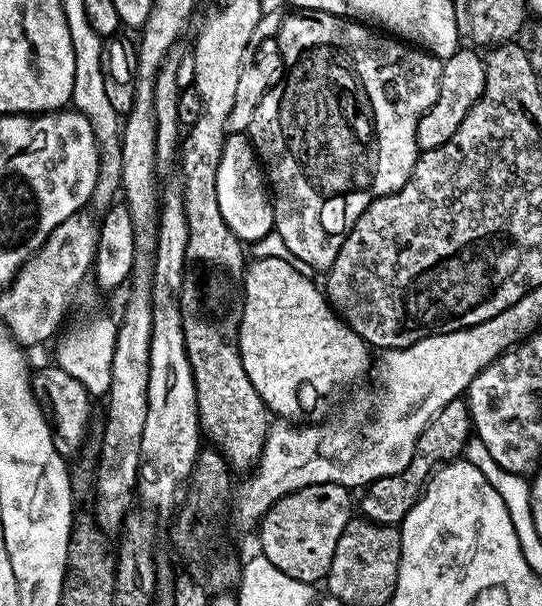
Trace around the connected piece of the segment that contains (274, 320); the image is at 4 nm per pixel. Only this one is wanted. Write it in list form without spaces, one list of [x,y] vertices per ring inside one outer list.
[[[269,257],[268,259],[252,258],[242,272],[241,283],[241,310],[239,311],[239,352],[241,365],[245,365],[245,373],[257,389],[261,401],[272,416],[283,421],[291,421],[291,413],[297,411],[295,393],[303,381],[315,383],[315,387],[328,387],[335,379],[335,373],[361,373],[366,376],[367,366],[366,343],[357,332],[351,328],[337,314],[334,307],[327,301],[322,290],[315,288],[311,279],[298,275],[292,264],[286,259]]]

